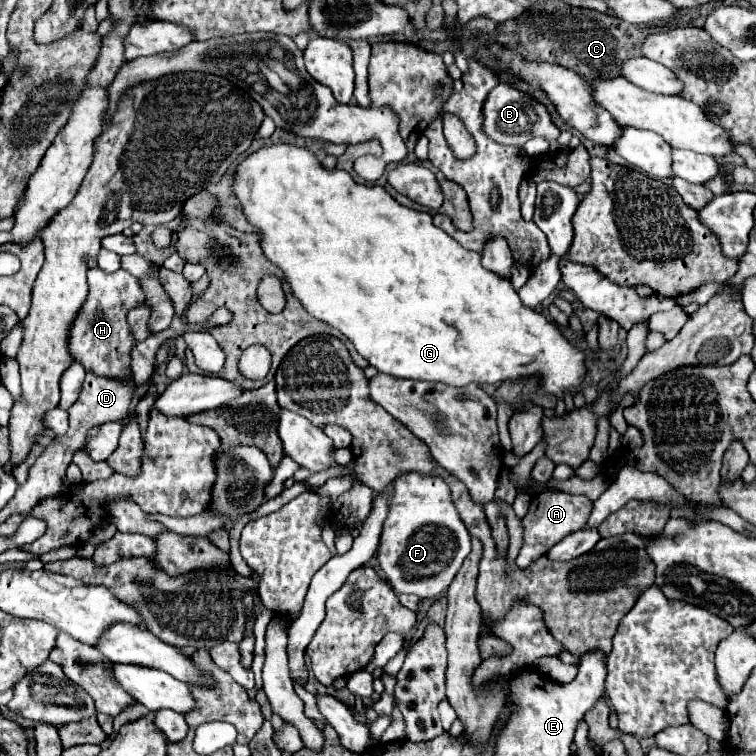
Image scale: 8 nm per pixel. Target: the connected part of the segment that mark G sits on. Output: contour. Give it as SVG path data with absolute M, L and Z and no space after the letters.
M278 142L278 144L258 148L256 152L248 154L238 164L238 168L236 168L234 176L232 176L232 192L238 198L238 202L242 206L242 212L246 214L246 220L250 224L254 224L254 228L258 230L256 234L260 238L262 252L266 252L266 258L284 272L284 280L290 284L290 290L292 290L294 298L298 298L298 302L304 306L304 310L308 314L312 314L314 318L338 328L346 338L350 338L350 342L354 344L358 354L362 358L366 358L378 372L398 376L398 378L410 378L410 380L446 382L450 386L466 386L470 382L496 384L496 382L502 382L502 380L514 380L514 378L520 378L520 376L540 374L546 392L552 392L556 398L562 398L564 390L568 390L570 394L580 390L580 382L582 382L582 376L586 372L586 368L584 368L584 352L574 348L560 334L558 326L548 322L542 314L538 314L538 312L534 312L530 308L524 308L518 294L512 290L512 284L508 280L496 276L494 272L486 270L480 264L480 254L478 252L462 248L452 236L448 236L444 230L436 228L432 224L432 216L428 212L406 208L406 206L398 204L388 194L388 190L384 186L380 186L380 184L376 184L376 186L358 184L358 182L354 182L354 178L350 178L350 174L346 174L346 170L328 170L328 168L324 168L318 162L316 154L310 152L308 148Z

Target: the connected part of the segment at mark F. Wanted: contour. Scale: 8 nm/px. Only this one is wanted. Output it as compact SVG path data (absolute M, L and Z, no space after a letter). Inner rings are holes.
M404 474L392 482L394 498L390 502L390 514L384 522L384 530L378 546L378 564L388 584L398 594L414 594L418 598L436 598L450 586L452 578L460 570L464 558L470 554L470 534L452 506L450 488L442 478L430 478L422 474Z

